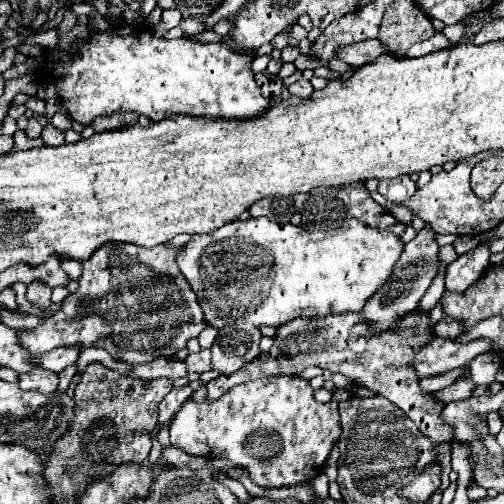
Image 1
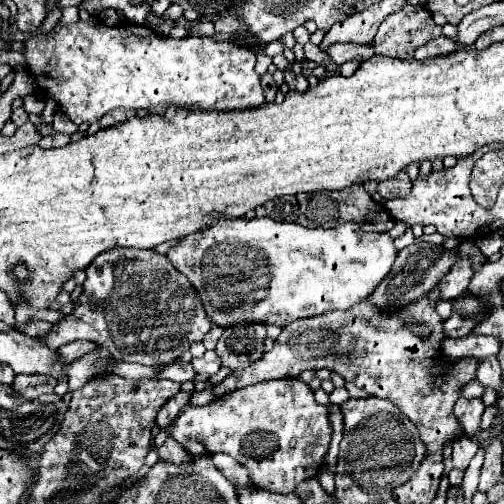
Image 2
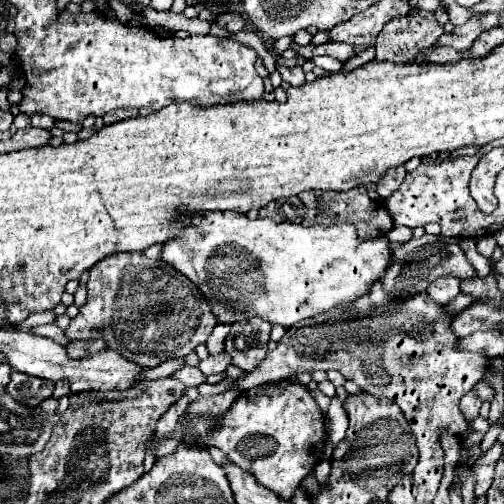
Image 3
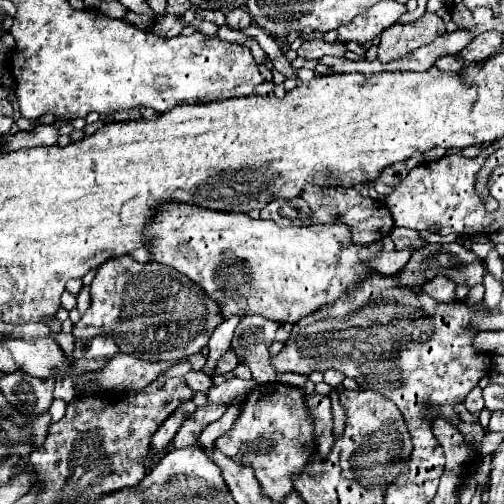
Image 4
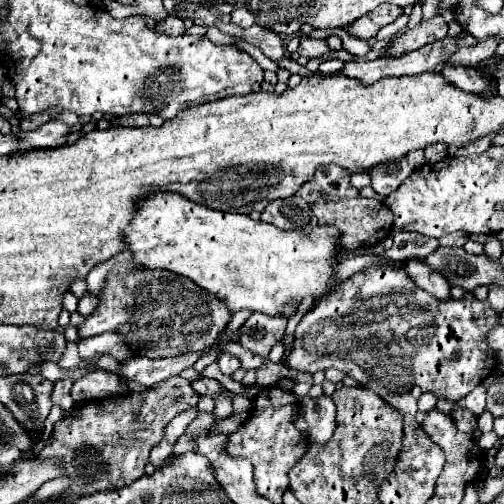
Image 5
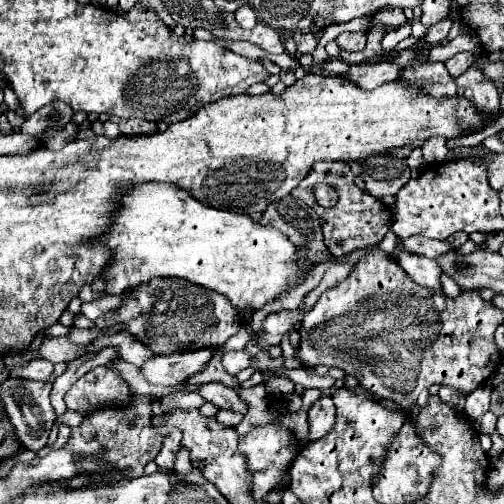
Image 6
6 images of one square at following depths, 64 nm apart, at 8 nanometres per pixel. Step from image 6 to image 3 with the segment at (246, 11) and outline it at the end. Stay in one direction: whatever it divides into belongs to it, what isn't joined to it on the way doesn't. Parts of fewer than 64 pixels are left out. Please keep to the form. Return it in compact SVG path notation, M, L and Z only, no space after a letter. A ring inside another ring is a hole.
M238 12L222 14L222 16L216 20L216 24L222 26L222 28L226 28L226 30L230 30L230 32L240 32L240 30L246 28L246 20L244 20L244 16L238 14Z

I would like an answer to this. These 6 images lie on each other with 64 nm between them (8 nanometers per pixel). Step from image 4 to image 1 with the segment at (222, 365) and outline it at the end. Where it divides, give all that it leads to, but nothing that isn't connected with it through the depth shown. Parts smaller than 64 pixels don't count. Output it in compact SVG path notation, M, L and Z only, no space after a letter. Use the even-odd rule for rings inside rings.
M202 350L200 354L188 354L188 358L184 360L190 372L208 372L212 370L212 360L210 360L210 350Z

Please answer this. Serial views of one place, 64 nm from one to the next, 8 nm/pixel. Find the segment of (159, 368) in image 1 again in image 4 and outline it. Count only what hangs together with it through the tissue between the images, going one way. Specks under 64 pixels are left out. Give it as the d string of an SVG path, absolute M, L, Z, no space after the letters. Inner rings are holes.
M190 372L188 376L186 376L186 384L194 390L194 392L202 392L202 394L206 394L214 384L212 384L212 378L210 376L206 376L206 374L202 374L202 372Z

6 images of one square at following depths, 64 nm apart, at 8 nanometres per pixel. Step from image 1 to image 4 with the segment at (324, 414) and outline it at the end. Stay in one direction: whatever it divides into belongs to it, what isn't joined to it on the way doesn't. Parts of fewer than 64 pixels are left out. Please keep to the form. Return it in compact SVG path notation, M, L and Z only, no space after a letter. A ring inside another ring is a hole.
M288 388L282 394L266 392L258 402L250 396L240 418L234 422L232 430L216 440L216 446L232 456L238 464L248 464L254 468L256 480L260 482L262 494L274 502L284 502L292 492L292 472L298 472L316 454L316 442L312 436L312 418L304 402L304 394L298 388Z

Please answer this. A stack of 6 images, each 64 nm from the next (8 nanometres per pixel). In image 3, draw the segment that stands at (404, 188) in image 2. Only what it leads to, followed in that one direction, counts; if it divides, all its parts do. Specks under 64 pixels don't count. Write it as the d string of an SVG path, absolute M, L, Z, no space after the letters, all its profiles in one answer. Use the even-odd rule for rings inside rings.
M400 166L400 168L392 168L388 170L376 184L376 192L382 196L382 198L388 198L392 196L392 192L396 192L396 188L400 186L400 182L404 180L406 176L406 170Z

